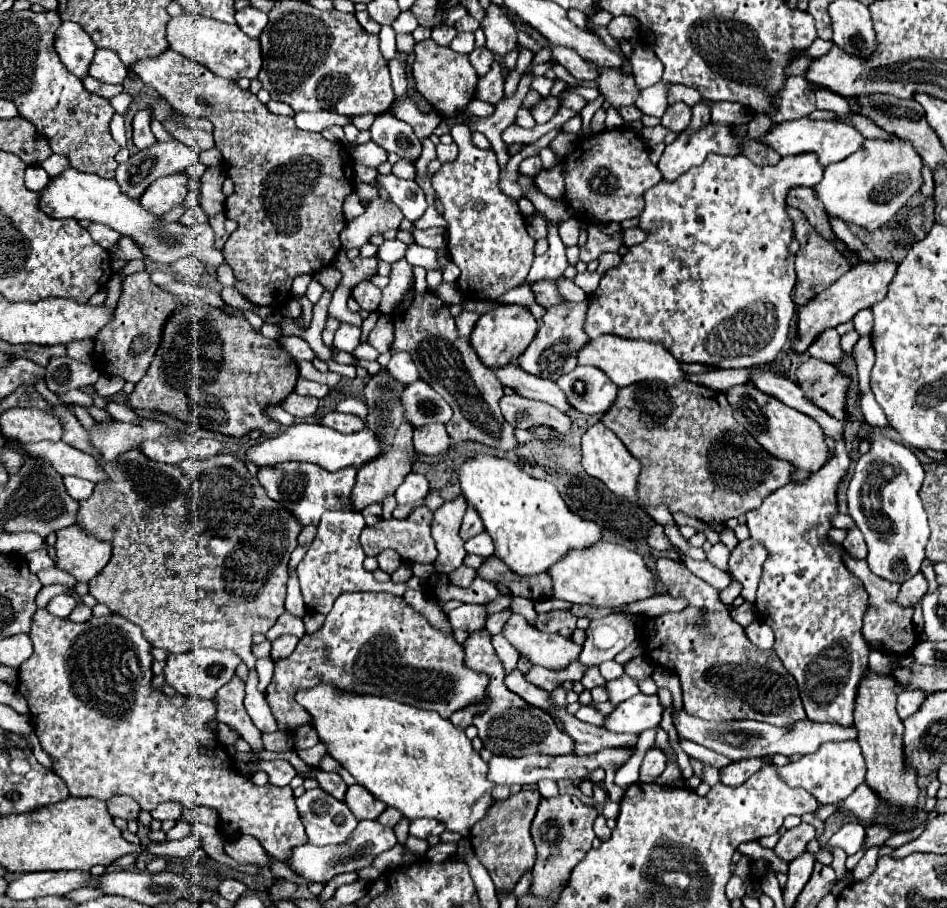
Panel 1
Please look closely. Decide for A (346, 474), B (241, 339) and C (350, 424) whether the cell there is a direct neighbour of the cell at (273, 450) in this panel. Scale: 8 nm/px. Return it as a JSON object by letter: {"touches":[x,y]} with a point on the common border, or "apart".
{"A":{"touches":[310,462]},"B":{"touches":[272,435]},"C":{"touches":[341,431]}}

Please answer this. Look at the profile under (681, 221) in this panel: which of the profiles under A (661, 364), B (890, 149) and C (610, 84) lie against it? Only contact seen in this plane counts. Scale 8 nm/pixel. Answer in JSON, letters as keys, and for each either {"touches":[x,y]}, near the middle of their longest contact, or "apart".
{"A":{"touches":[641,339]},"B":{"touches":[821,178]},"C":"apart"}

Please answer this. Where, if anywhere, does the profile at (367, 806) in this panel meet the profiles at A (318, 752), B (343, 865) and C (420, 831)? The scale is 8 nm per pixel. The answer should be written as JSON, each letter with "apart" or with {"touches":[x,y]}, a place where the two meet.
{"A":"apart","B":{"touches":[368,819]},"C":"apart"}

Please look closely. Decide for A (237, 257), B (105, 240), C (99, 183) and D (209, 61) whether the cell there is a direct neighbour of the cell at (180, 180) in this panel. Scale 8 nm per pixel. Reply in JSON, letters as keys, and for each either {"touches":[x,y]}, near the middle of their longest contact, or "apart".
{"A":"apart","B":"apart","C":{"touches":[148,209]},"D":"apart"}

